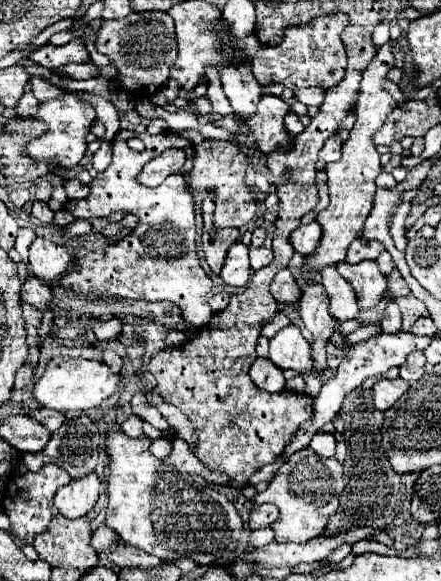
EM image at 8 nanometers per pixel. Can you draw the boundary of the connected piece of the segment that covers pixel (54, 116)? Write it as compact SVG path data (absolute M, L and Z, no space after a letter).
M68 92L64 96L58 96L58 98L52 98L48 102L42 102L40 108L38 108L38 114L36 114L36 120L44 122L48 126L48 130L44 134L40 134L36 140L30 140L26 146L24 146L24 154L34 160L34 162L44 162L48 164L52 170L50 170L50 182L54 186L54 192L52 192L52 198L48 200L48 206L52 210L62 210L64 204L68 202L68 196L66 196L66 188L64 188L64 182L66 182L66 172L70 168L74 168L86 154L86 136L96 120L96 112L94 112L94 106L86 100L80 98L82 92Z

